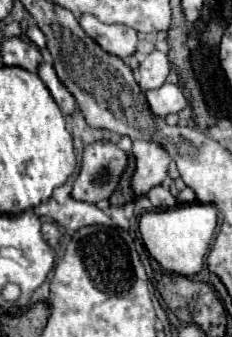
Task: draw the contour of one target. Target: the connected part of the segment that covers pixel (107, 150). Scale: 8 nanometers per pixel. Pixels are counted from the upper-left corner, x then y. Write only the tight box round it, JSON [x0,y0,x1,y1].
[72,141,126,203]

